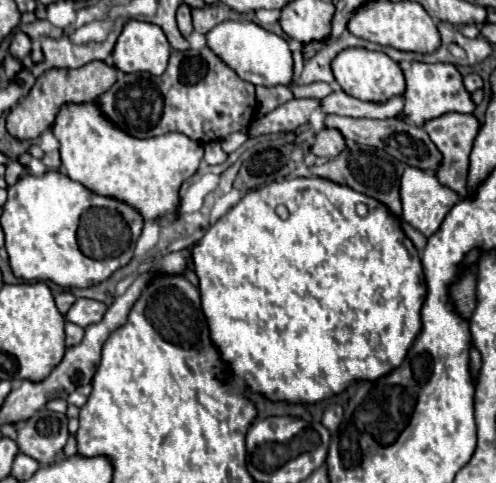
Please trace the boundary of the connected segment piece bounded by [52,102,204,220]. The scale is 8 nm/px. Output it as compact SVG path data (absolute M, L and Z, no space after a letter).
M98 102L64 104L56 114L52 134L60 142L62 166L72 180L84 184L96 194L124 200L134 206L144 220L174 216L178 188L198 170L204 156L202 144L180 132L168 132L148 140L120 132L120 128L100 112Z

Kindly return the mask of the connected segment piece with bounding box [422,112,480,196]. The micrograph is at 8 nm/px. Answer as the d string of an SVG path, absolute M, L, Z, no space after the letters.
M448 112L442 114L438 118L432 118L428 122L424 122L424 132L428 132L430 140L438 146L438 150L444 154L444 164L438 172L438 180L452 188L454 192L458 192L460 196L466 194L466 176L468 176L468 156L472 152L472 144L478 136L480 130L480 122L476 120L474 114L458 114L458 112Z

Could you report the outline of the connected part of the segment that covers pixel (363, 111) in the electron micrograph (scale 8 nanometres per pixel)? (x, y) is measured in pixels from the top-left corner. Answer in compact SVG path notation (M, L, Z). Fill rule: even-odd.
M340 90L322 98L322 110L326 114L350 118L396 118L402 112L402 108L404 108L402 96L394 96L386 102L364 102Z

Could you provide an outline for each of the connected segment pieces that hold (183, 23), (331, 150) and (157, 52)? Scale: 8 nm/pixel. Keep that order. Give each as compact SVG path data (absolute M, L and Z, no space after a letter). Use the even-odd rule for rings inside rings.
M180 4L180 8L176 10L176 20L178 20L180 32L188 38L192 32L192 18L190 18L190 6L188 4Z
M332 128L320 130L314 138L314 144L310 146L312 154L316 154L320 158L334 158L342 152L342 148L344 148L344 136Z
M128 20L118 36L112 56L114 66L122 72L150 72L160 76L168 66L170 44L160 26Z

